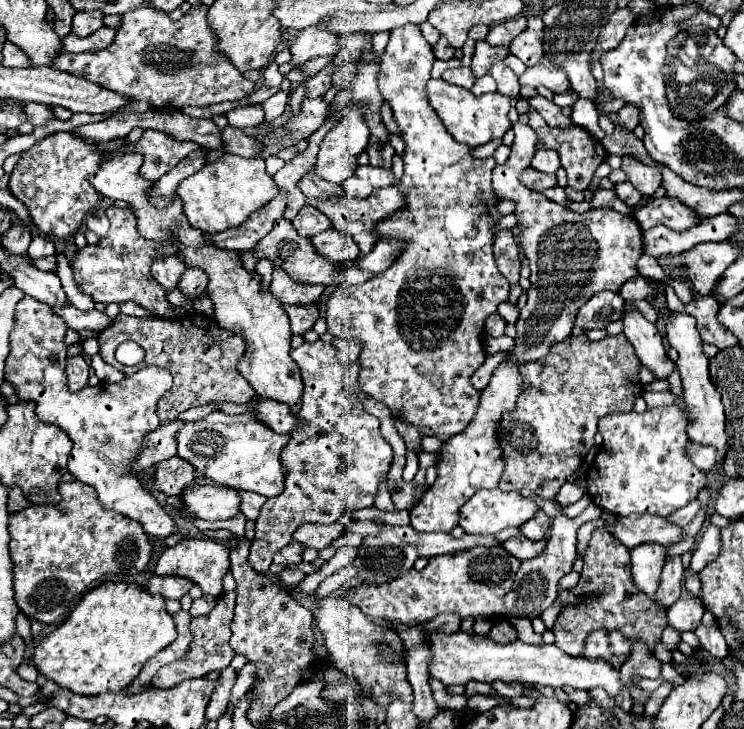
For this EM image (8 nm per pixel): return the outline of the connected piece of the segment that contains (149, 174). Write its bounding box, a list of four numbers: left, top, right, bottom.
[120,128,198,182]

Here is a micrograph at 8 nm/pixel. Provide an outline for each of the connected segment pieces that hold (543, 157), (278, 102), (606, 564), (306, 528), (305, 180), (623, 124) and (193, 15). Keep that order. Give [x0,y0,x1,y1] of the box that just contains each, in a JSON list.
[[532,148,560,172],[260,92,288,122],[554,528,666,656],[294,522,344,550],[298,170,342,198],[618,104,640,132],[54,4,256,110]]

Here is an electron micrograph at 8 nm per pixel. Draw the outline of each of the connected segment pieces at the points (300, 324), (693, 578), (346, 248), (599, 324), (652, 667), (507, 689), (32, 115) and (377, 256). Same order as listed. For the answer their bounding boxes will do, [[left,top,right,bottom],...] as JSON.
[[284,304,318,334],[684,574,702,598],[312,228,360,262],[576,292,624,330],[620,642,661,684],[492,682,526,698],[20,102,56,126],[356,240,406,274]]

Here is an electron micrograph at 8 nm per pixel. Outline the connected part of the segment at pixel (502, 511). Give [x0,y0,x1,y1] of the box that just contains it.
[460,488,540,534]

